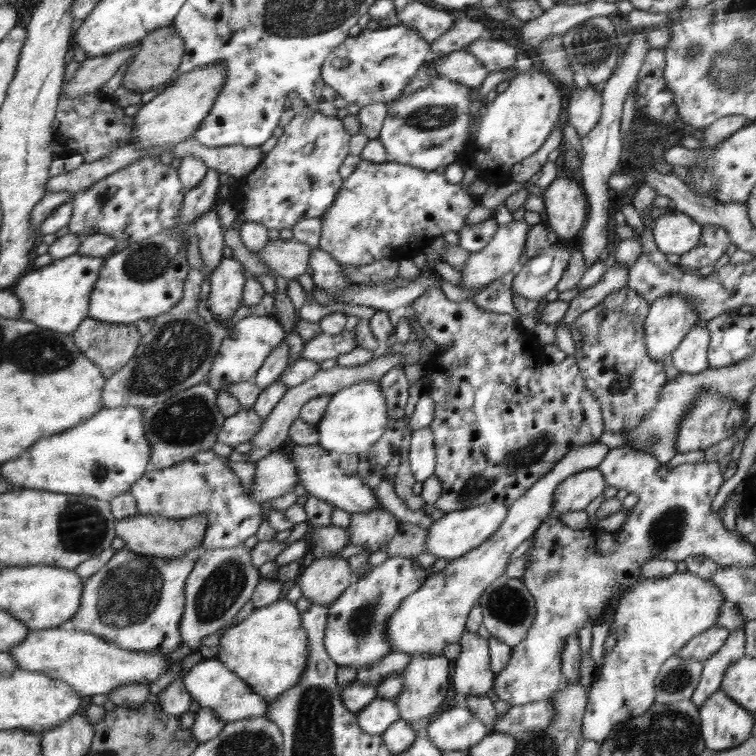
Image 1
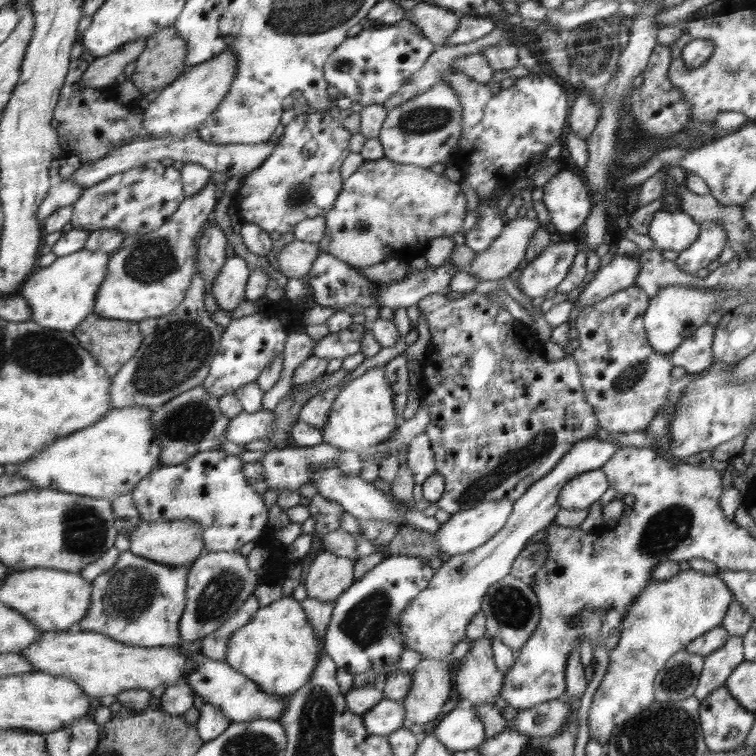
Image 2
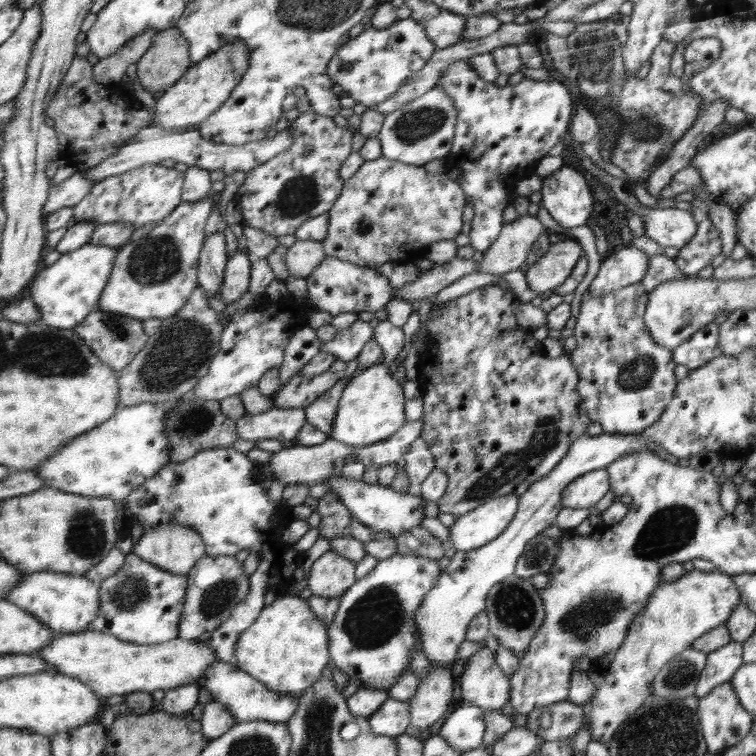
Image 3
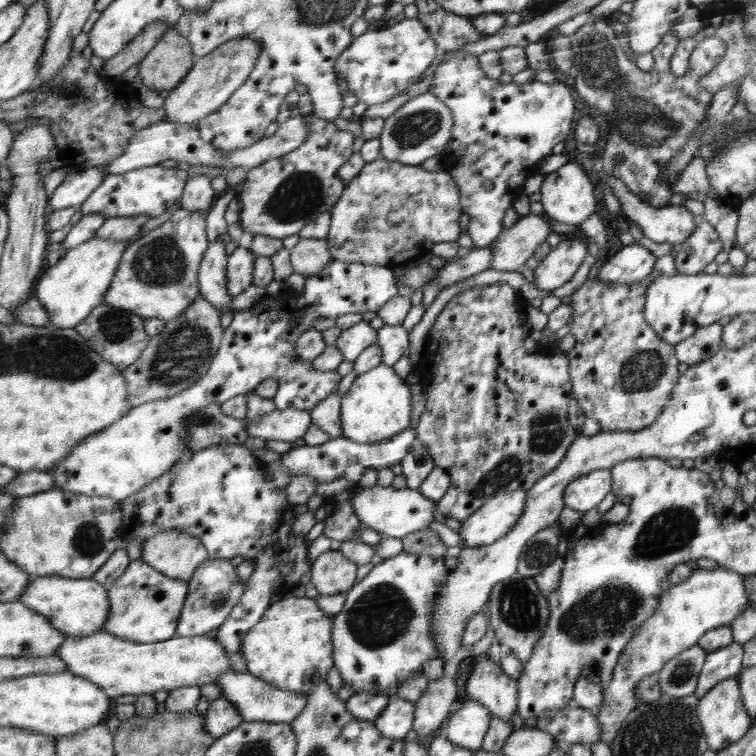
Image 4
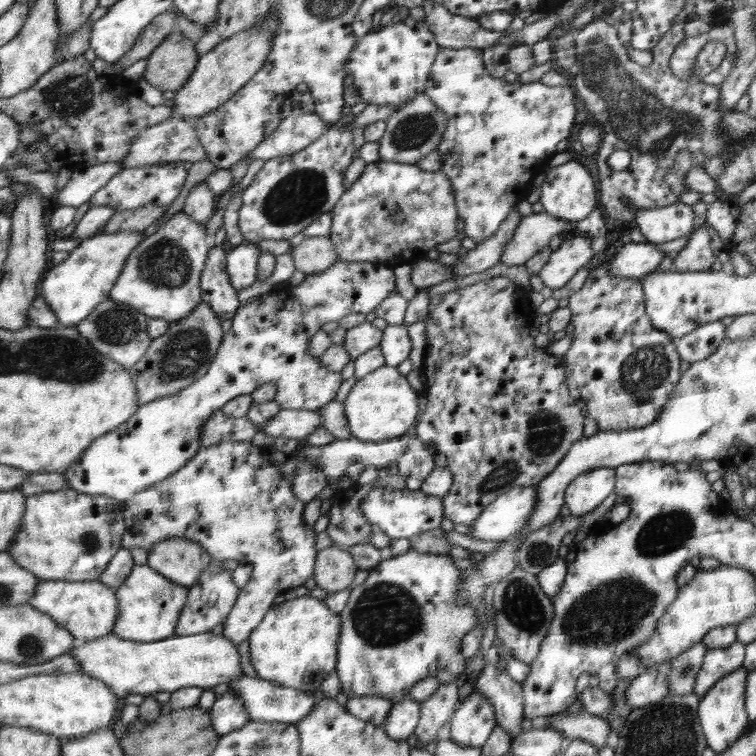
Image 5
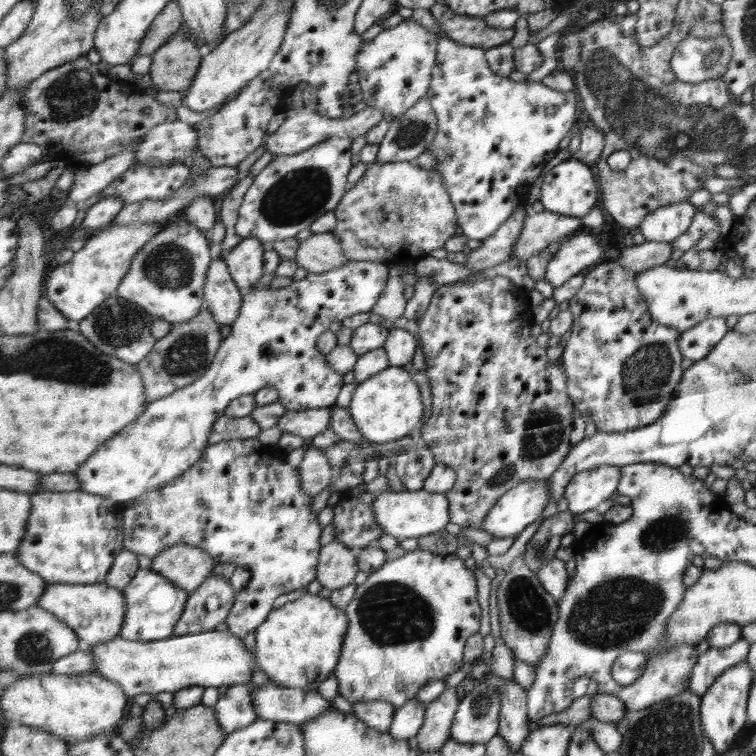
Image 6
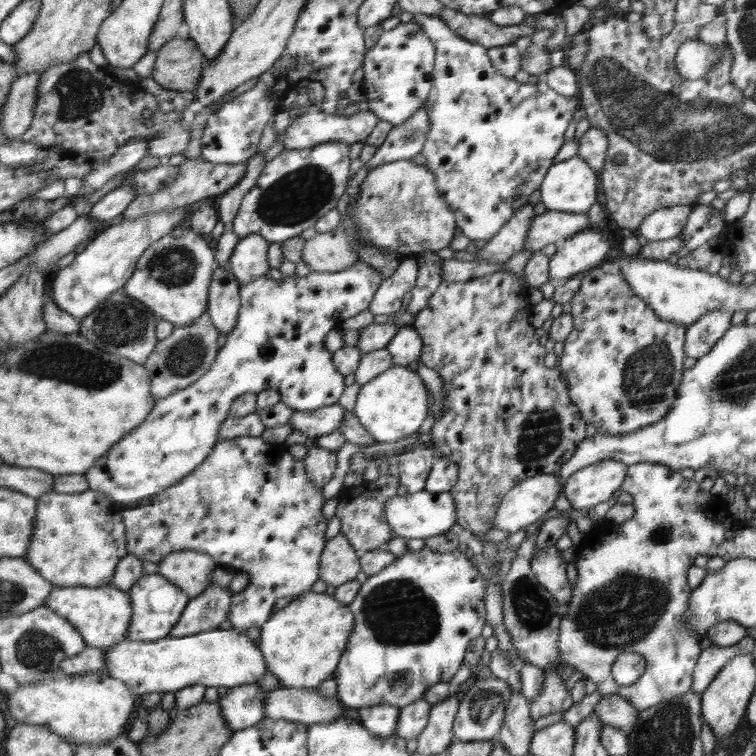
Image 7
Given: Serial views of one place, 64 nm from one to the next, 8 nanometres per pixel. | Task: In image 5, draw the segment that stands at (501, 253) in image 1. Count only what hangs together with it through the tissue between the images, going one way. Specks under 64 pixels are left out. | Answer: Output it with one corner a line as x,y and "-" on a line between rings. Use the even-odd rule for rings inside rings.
546,211
523,216
522,222
514,230
514,236
502,250
498,263
508,266
525,264
542,248
548,247
554,236
566,237
574,233
575,223
552,216

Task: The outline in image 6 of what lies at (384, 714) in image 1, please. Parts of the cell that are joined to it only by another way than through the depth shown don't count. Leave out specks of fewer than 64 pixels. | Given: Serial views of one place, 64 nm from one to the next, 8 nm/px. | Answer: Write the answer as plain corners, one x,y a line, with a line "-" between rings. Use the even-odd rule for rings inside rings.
417,698
409,700
404,706
397,707
396,718
389,728
390,735
394,739
409,739
418,734
422,720
426,712
426,703
419,701

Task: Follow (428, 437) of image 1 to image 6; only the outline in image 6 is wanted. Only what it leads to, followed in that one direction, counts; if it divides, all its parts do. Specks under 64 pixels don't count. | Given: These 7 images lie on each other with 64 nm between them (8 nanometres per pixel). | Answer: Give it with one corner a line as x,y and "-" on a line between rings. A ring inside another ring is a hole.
412,446
404,453
395,455
393,461
395,472
410,492
423,489
424,482
435,465
433,454
428,447

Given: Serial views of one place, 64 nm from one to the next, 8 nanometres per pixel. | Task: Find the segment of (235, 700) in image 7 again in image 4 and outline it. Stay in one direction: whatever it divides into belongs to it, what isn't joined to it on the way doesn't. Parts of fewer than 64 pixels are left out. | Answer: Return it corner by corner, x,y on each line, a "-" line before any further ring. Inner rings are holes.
222,696
210,702
209,709
204,717
210,735
215,738
224,736
232,728
236,728
244,722
240,711
236,709
236,705

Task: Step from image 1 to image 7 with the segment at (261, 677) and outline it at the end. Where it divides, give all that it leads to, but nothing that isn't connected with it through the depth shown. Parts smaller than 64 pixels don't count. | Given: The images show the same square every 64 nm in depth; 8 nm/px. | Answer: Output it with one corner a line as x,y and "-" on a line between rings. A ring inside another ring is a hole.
310,591
270,616
260,627
258,644
269,671
279,679
280,686
314,690
336,674
355,626
356,617
348,605
325,592

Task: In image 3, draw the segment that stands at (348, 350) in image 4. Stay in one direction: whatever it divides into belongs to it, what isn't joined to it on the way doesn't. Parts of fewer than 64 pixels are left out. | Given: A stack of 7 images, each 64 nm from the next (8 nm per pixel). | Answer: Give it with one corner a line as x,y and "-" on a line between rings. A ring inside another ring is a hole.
357,321
350,328
338,331
332,341
322,344
321,352
334,354
339,360
349,362
362,353
362,348
374,339
374,332
369,322

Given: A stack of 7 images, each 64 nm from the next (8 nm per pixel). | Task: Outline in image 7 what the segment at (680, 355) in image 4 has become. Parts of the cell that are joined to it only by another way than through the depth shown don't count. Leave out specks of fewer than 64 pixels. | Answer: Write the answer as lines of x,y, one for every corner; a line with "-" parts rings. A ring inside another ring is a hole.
717,310
696,320
686,332
685,353
697,360
709,355
718,340
732,327
732,315
730,311

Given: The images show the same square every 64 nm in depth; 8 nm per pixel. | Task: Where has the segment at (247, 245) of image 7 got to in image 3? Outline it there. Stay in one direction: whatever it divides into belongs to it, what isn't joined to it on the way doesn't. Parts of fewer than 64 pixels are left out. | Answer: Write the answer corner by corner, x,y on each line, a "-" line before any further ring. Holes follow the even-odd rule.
238,250
233,256
230,256
225,266
225,278
222,280
219,295
220,306
236,303
241,295
249,290
251,266
252,263
247,252

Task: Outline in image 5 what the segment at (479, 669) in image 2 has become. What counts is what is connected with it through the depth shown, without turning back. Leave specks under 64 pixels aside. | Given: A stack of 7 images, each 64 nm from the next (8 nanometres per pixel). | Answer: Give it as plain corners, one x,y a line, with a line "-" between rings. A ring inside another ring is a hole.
484,664
472,691
480,692
492,701
496,708
497,726
502,726
511,739
522,732
520,723
524,719
524,693
521,683
492,664
485,669

